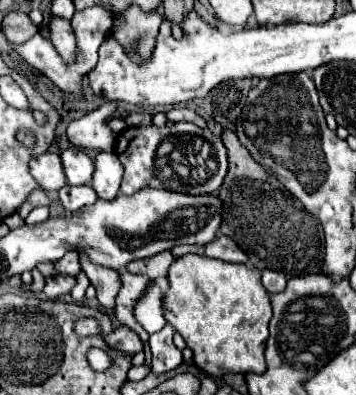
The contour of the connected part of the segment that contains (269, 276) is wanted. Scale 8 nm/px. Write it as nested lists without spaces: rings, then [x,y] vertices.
[[[263,271],[263,285],[271,293],[281,293],[287,285],[287,279],[279,271]]]

